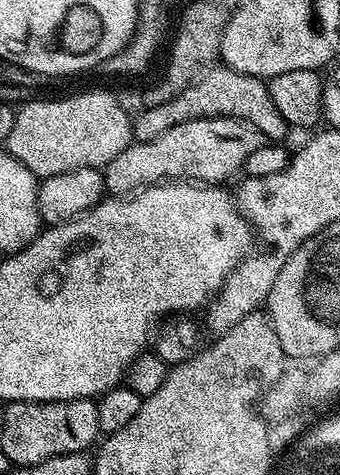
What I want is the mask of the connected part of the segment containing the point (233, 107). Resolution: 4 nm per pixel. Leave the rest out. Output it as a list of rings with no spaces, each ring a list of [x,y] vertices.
[[[213,65],[208,68],[207,71],[204,72],[203,75],[200,76],[199,79],[196,80],[195,83],[191,83],[189,87],[186,89],[182,89],[182,93],[178,93],[171,99],[170,101],[166,101],[162,105],[154,105],[153,107],[144,107],[141,110],[141,115],[138,114],[132,120],[132,138],[137,143],[141,143],[142,141],[154,141],[154,137],[158,137],[158,133],[166,133],[166,129],[174,129],[174,125],[178,125],[182,121],[190,121],[191,119],[241,119],[242,122],[248,123],[254,129],[258,129],[262,134],[264,134],[265,140],[268,141],[280,141],[284,138],[283,135],[290,131],[288,122],[284,120],[282,117],[282,113],[278,113],[277,107],[274,106],[274,101],[270,98],[270,89],[268,88],[267,82],[258,78],[256,75],[247,75],[246,73],[238,73],[232,67],[225,67],[223,65]]]

